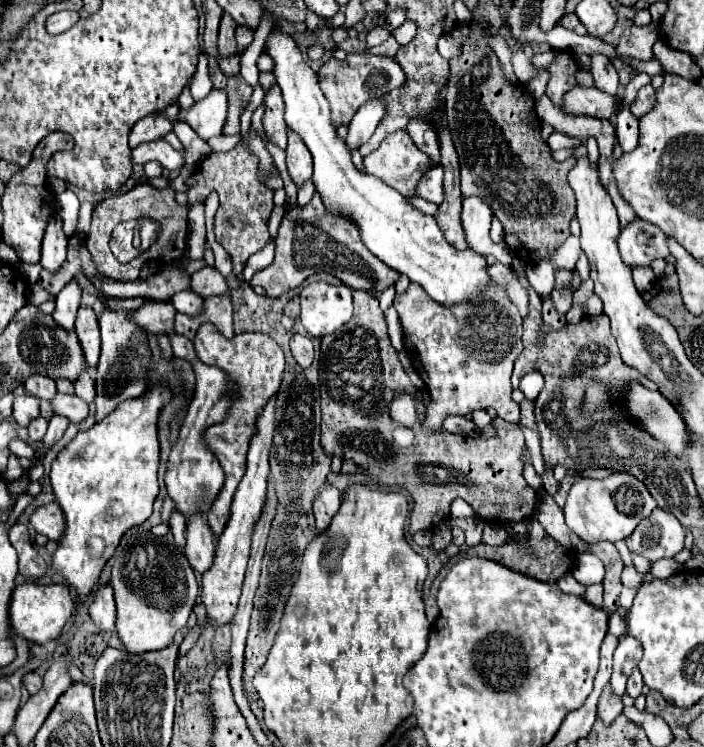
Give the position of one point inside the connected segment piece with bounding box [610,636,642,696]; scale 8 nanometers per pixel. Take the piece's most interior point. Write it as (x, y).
(629, 652)

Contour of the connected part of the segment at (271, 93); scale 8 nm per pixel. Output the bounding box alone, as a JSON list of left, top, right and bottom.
[264,84,286,148]

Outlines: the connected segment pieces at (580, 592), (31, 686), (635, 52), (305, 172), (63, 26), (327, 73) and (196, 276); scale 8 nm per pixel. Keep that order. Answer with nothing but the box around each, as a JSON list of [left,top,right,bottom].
[[558,574,586,598],[22,674,43,694],[616,20,660,62],[286,132,312,188],[46,10,80,34],[318,54,406,128],[190,266,230,298]]

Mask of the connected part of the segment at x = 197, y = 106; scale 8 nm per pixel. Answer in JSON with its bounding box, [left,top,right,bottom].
[178,88,226,140]

